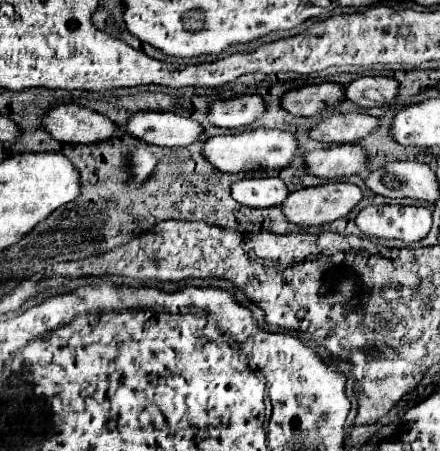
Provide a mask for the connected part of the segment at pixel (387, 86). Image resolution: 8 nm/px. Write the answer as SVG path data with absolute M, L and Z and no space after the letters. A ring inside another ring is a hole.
M360 77L344 89L344 97L358 107L394 105L398 95L398 83L392 77Z

